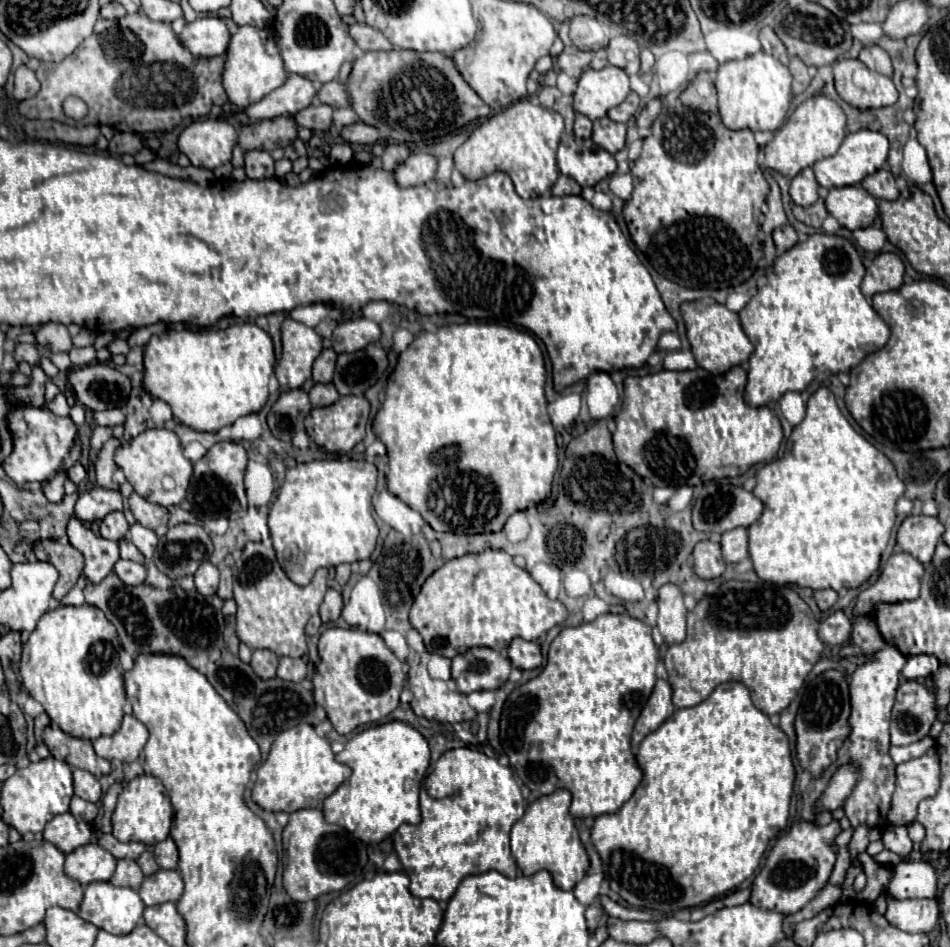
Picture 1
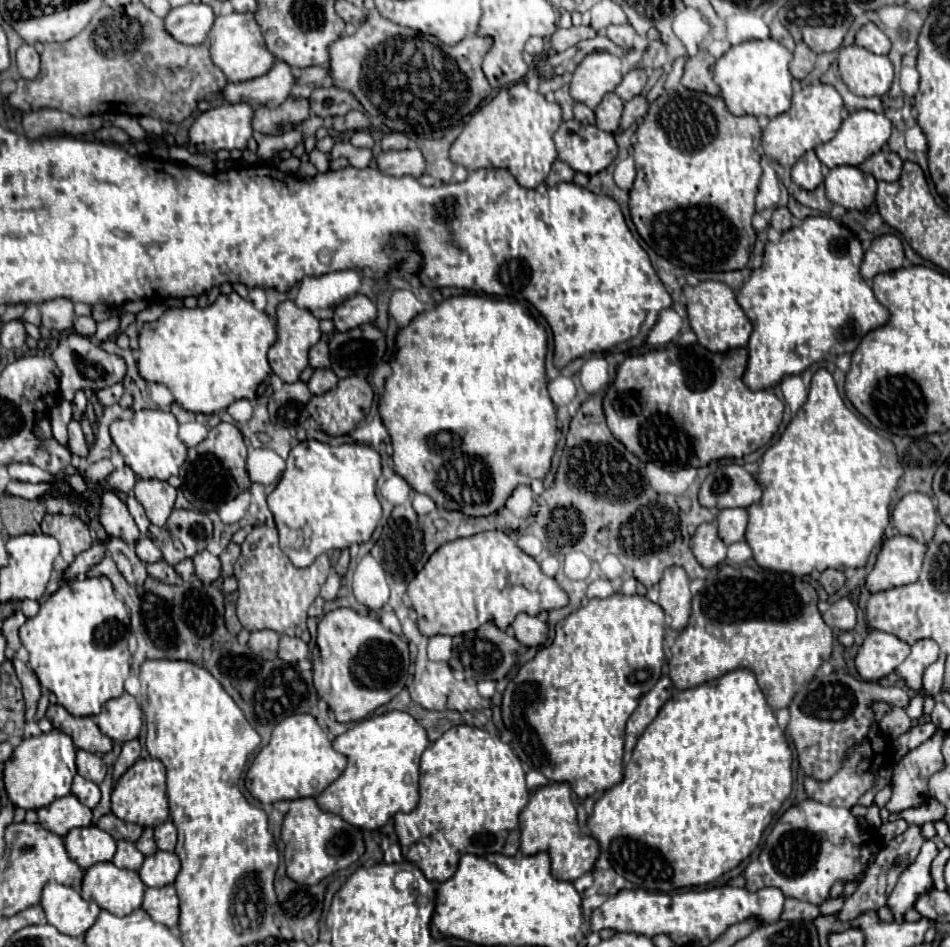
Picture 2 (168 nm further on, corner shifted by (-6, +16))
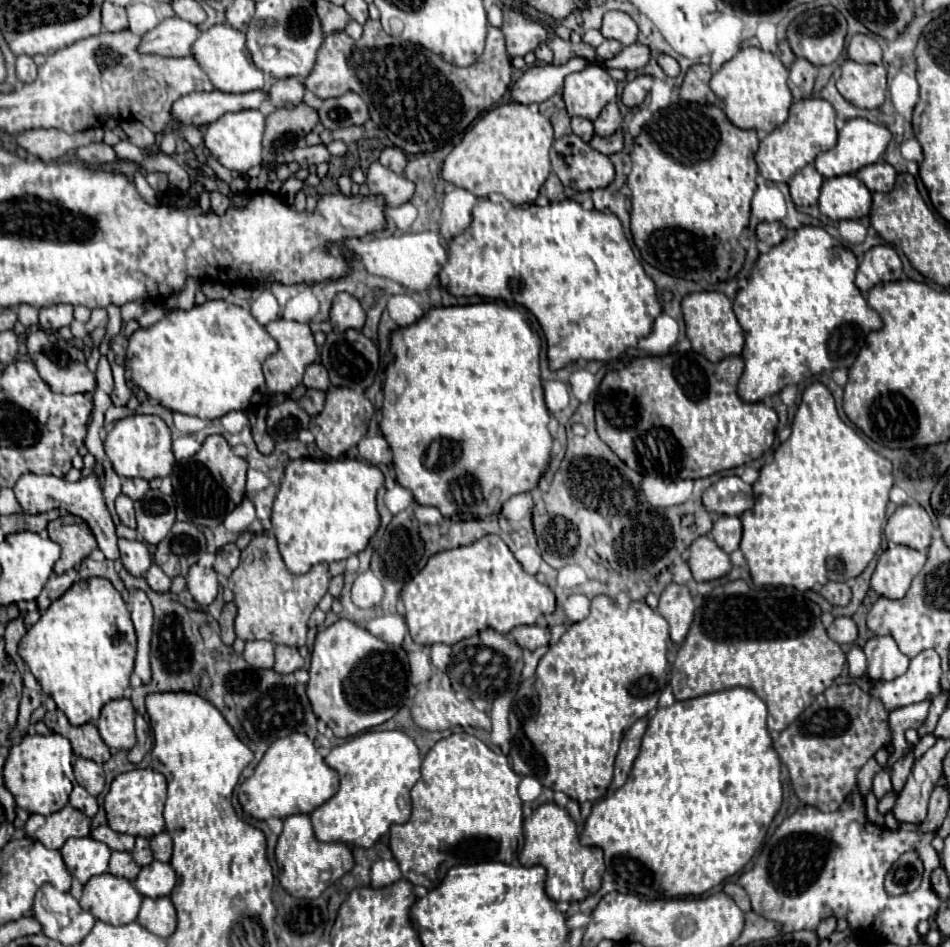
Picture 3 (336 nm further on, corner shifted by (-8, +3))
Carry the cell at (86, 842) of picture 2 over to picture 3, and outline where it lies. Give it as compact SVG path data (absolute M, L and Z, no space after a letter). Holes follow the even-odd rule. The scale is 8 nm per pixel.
M92 837L82 839L68 839L60 849L64 863L72 877L80 883L86 883L94 875L102 875L108 871L110 849L100 841L92 841Z

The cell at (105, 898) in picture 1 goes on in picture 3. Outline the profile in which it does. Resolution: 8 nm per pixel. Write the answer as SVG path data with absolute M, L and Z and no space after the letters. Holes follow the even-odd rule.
M110 873L96 875L84 885L80 907L110 925L126 925L138 917L142 895L136 887Z

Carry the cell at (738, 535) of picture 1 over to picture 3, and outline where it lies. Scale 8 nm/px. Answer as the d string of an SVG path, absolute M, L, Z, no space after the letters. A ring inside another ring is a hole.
M722 515L712 527L712 537L718 543L718 547L722 547L726 553L736 551L740 547L740 539L742 539L742 521L740 521L740 517Z

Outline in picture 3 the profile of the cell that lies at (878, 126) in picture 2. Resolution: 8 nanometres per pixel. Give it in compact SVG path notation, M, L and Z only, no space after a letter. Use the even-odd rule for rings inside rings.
M852 119L852 121L846 121L844 129L838 133L838 145L832 151L820 153L816 157L816 169L818 169L818 173L822 177L828 177L828 179L830 177L836 177L836 175L856 173L858 169L876 163L884 155L890 139L892 139L892 133L884 125L870 123L868 119Z

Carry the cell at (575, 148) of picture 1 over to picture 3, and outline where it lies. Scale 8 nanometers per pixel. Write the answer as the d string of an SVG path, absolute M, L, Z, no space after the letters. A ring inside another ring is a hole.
M574 133L554 141L550 159L552 171L560 177L564 187L572 187L576 191L594 191L608 187L614 181L614 165L610 157L596 153L596 149Z

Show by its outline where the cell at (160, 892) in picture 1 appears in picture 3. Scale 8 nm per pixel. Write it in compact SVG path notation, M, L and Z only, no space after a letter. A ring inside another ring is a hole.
M152 861L150 865L142 867L142 871L138 873L134 887L144 895L144 897L166 897L170 895L170 891L174 889L178 877L176 871L172 869L170 863L162 863L162 861Z

